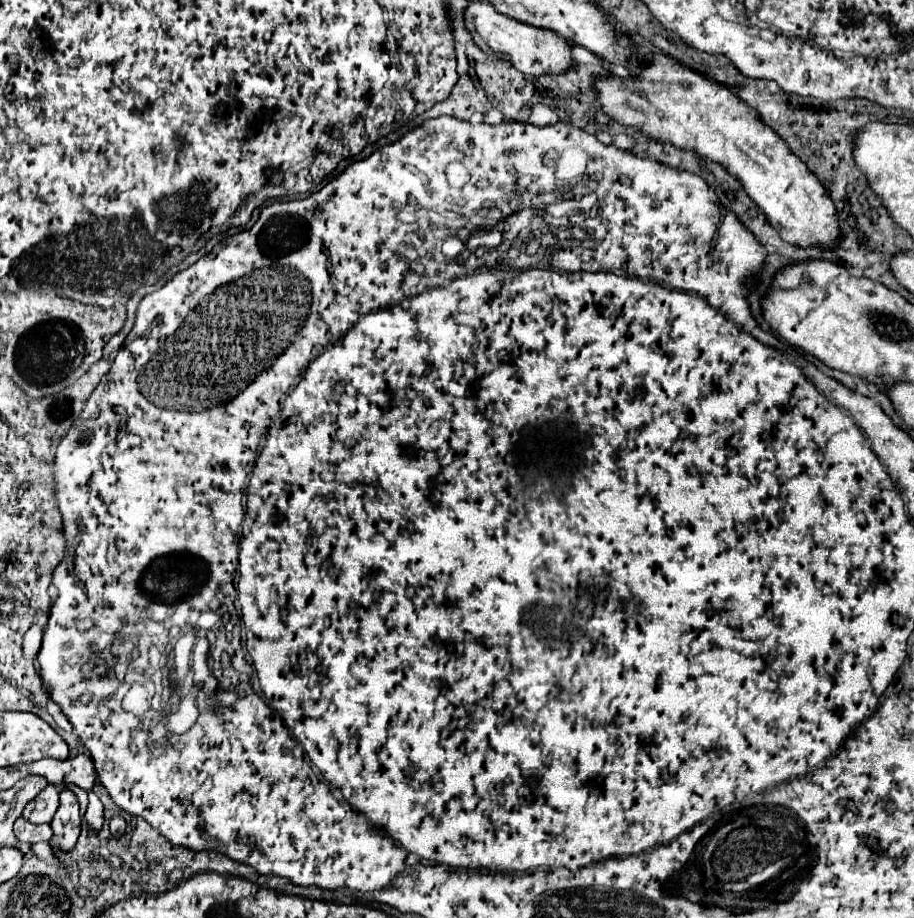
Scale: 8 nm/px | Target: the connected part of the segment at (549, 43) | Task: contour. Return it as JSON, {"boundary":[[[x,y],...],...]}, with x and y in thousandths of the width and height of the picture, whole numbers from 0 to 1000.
{"boundary":[[[515,1],[513,8],[509,10],[509,27],[511,27],[511,34],[515,36],[518,45],[531,58],[559,66],[568,77],[572,77],[581,84],[612,82],[612,80],[620,80],[625,73],[629,73],[629,66],[625,62],[625,51],[627,51],[625,45],[612,40],[607,34],[581,29],[581,27],[568,25],[550,14],[544,14],[537,8],[537,3]]]}

